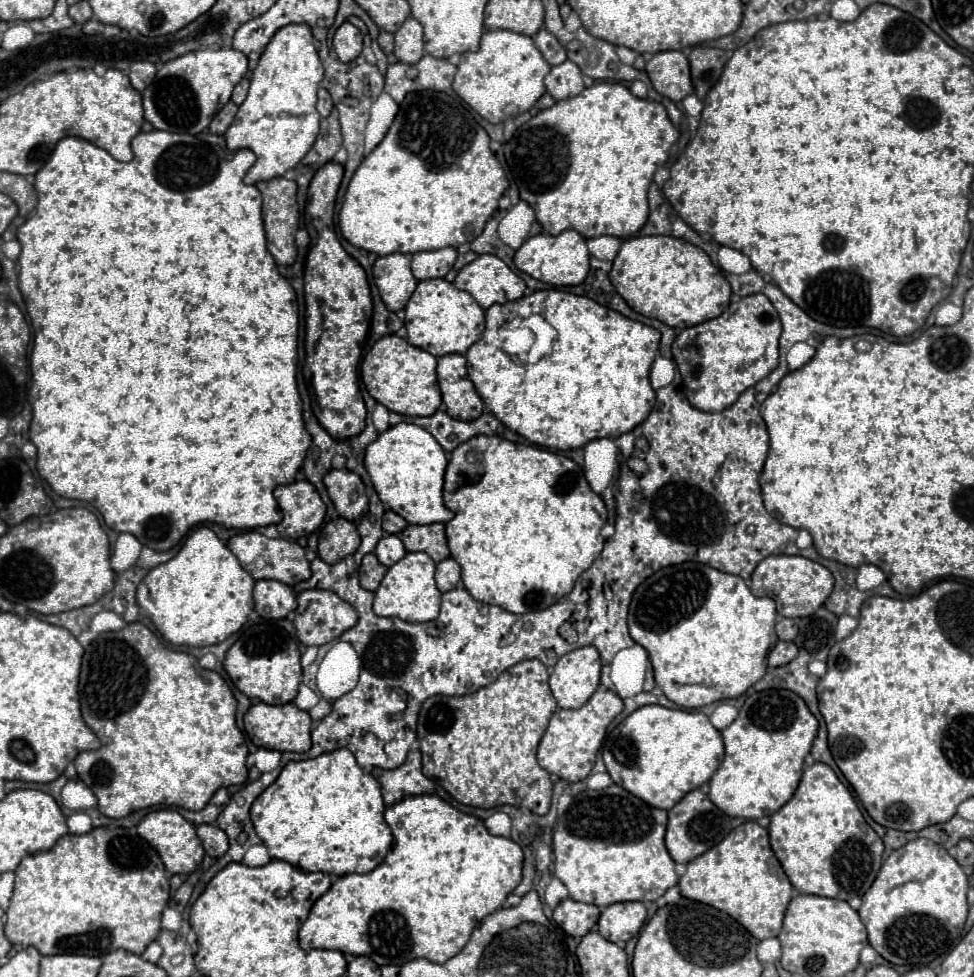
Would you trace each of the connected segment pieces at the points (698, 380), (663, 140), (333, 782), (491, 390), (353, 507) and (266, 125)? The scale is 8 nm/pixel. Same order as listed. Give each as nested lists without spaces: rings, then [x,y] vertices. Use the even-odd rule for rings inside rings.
[[[763,295],[741,297],[715,319],[683,329],[673,343],[673,359],[679,367],[687,387],[687,399],[701,411],[723,411],[737,401],[737,397],[765,379],[779,359],[781,321]]]
[[[597,83],[571,99],[557,101],[553,107],[531,117],[505,143],[505,159],[513,171],[521,199],[527,201],[537,215],[537,221],[549,235],[559,235],[567,229],[579,231],[583,237],[631,237],[647,221],[647,189],[657,167],[669,159],[679,131],[667,117],[661,103],[639,99],[621,83]]]
[[[347,749],[307,761],[289,761],[277,781],[251,805],[255,831],[273,859],[329,875],[369,873],[385,859],[393,835],[383,813],[385,803],[377,779],[365,773]]]
[[[551,288],[549,290],[540,290],[533,292],[533,295],[529,297],[521,297],[519,301],[513,301],[513,303],[495,303],[491,305],[487,311],[485,311],[485,319],[487,319],[487,327],[485,327],[485,333],[483,337],[467,351],[467,371],[469,371],[469,379],[473,381],[479,397],[485,401],[489,412],[493,413],[503,425],[507,425],[511,431],[519,433],[521,437],[525,437],[527,441],[539,445],[539,447],[549,447],[549,449],[559,449],[559,451],[567,451],[567,449],[579,449],[583,445],[587,445],[591,439],[597,439],[597,437],[619,437],[631,429],[635,429],[639,423],[643,423],[647,419],[647,415],[653,411],[653,405],[655,405],[655,391],[649,383],[649,369],[651,369],[651,363],[657,355],[657,347],[659,347],[659,339],[661,339],[661,333],[653,327],[647,327],[639,321],[633,321],[633,319],[627,319],[623,317],[621,313],[617,311],[611,311],[599,303],[595,303],[593,299],[587,299],[587,297],[579,297],[579,295],[565,291],[560,288]],[[511,355],[518,356],[519,363],[511,360]]]
[[[331,469],[323,483],[337,513],[349,521],[355,521],[367,513],[369,501],[361,477],[349,469]]]
[[[309,25],[281,27],[265,47],[259,65],[253,71],[247,99],[239,107],[231,127],[225,131],[229,149],[249,149],[257,155],[255,165],[245,175],[245,183],[255,185],[281,177],[307,155],[319,133],[321,115],[317,113],[315,103],[323,78],[324,69],[313,45]]]

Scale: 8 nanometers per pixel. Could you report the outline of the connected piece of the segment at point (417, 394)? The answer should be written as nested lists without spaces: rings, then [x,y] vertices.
[[[397,335],[381,337],[361,361],[361,379],[373,399],[385,405],[389,411],[425,417],[433,415],[441,405],[441,393],[437,383],[437,357],[411,345]]]

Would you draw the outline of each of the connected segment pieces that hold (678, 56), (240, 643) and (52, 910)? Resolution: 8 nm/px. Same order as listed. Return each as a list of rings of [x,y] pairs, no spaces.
[[[661,51],[653,55],[647,61],[645,71],[655,91],[669,97],[675,103],[679,103],[683,97],[695,91],[691,83],[689,61],[681,51]]]
[[[261,619],[253,625],[245,625],[239,639],[227,651],[225,671],[235,687],[249,699],[259,699],[267,705],[285,705],[297,697],[301,685],[301,653],[297,639],[291,637],[289,631],[293,631],[293,623],[287,619]]]
[[[95,827],[93,831],[85,833],[85,835],[63,835],[49,851],[41,851],[41,853],[33,853],[27,855],[19,867],[15,869],[15,891],[11,897],[11,909],[7,909],[7,923],[5,923],[5,937],[13,943],[13,945],[21,945],[21,947],[35,947],[41,955],[57,955],[57,953],[77,953],[77,955],[97,955],[97,957],[105,957],[107,953],[115,951],[115,949],[125,949],[131,953],[143,953],[143,949],[157,939],[159,935],[159,921],[161,921],[161,913],[165,909],[169,901],[169,879],[167,879],[167,871],[163,867],[163,861],[159,859],[157,851],[139,835],[129,833],[127,829],[121,827]]]

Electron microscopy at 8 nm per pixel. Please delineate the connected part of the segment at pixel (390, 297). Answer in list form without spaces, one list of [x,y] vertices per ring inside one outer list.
[[[403,253],[379,257],[373,265],[373,277],[389,311],[403,309],[417,287],[417,279],[411,273],[409,259]]]

